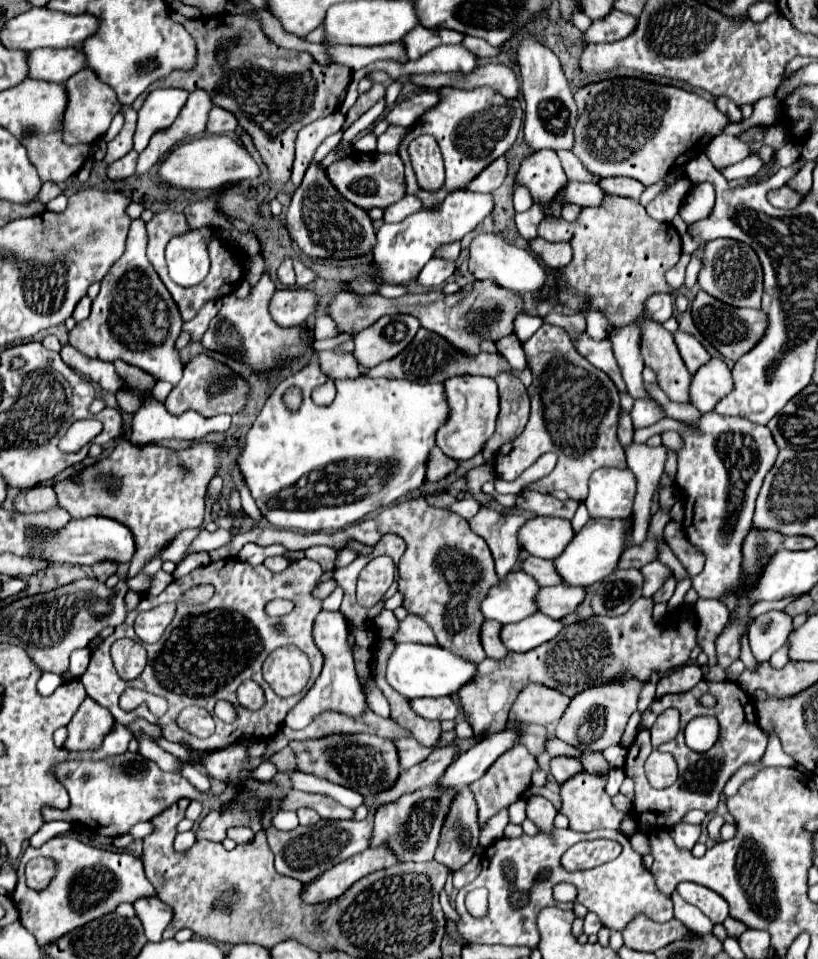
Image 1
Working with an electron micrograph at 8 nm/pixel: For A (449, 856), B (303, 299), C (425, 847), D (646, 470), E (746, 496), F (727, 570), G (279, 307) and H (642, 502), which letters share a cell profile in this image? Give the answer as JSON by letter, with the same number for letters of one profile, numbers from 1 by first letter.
{"A":1,"B":2,"C":3,"D":4,"E":5,"F":5,"G":2,"H":4}

